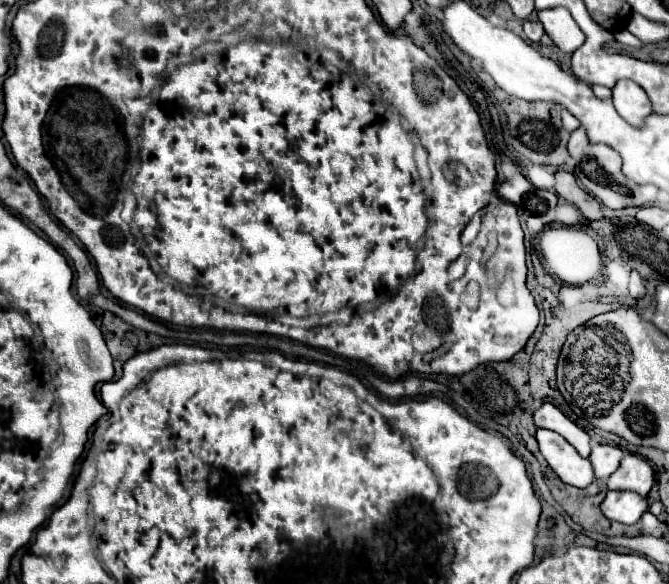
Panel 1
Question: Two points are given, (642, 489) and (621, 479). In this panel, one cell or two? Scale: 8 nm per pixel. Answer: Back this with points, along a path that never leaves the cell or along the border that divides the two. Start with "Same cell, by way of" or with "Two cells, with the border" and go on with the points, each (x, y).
Same cell, by way of (633, 483)

